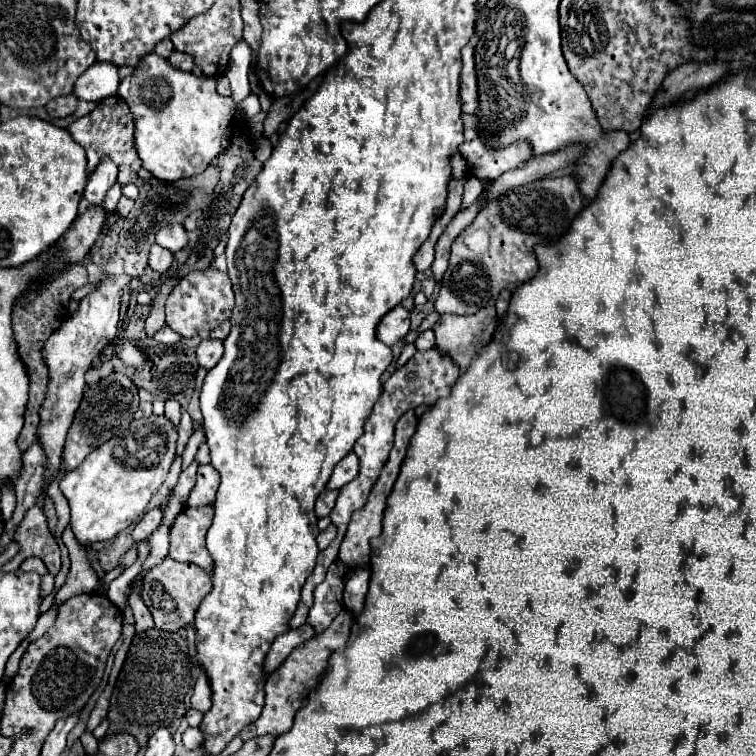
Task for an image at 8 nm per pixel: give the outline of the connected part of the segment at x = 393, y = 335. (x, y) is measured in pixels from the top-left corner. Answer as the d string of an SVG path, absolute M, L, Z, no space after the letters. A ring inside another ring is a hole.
M395 306L385 314L377 324L377 338L387 346L393 346L397 340L405 338L409 332L409 312L403 306Z

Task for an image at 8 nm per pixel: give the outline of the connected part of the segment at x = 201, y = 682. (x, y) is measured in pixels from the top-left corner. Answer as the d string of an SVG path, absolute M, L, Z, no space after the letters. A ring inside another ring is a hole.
M201 672L201 676L197 678L197 684L191 696L191 708L199 712L207 712L211 708L211 688L209 688L209 680L205 672Z

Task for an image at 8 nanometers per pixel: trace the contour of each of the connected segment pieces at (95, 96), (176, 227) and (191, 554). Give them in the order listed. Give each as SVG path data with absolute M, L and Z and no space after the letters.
M95 62L75 82L75 92L73 94L77 94L79 100L99 102L103 98L115 96L119 82L121 80L119 80L115 64L111 64L111 62Z
M171 224L167 228L161 228L157 232L157 244L161 248L167 248L171 252L177 252L177 250L181 250L181 248L185 248L189 244L187 230L181 224Z
M213 506L183 508L171 528L169 556L177 562L193 562L199 568L211 572L213 558L205 548L205 534L211 526Z

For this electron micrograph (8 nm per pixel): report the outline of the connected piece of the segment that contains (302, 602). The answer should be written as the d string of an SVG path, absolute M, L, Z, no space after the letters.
M435 348L431 350L425 350L425 352L417 352L403 368L399 368L383 386L383 392L379 396L379 400L375 402L371 414L367 416L365 420L365 432L363 436L355 442L353 446L353 452L359 456L359 474L355 480L351 480L349 484L345 484L341 490L339 490L339 496L337 496L337 504L335 508L331 510L331 522L337 526L337 536L335 540L319 552L317 556L317 566L315 566L315 572L311 574L311 578L307 578L303 590L301 590L301 598L299 598L299 604L297 604L297 610L293 614L293 618L289 620L289 628L299 628L301 624L305 624L307 620L307 614L309 614L309 608L313 606L313 590L319 582L323 582L325 574L327 574L327 568L331 566L333 560L337 560L337 552L339 552L339 546L345 538L345 532L347 532L347 526L349 526L349 520L351 520L351 514L359 508L365 506L367 502L367 496L375 484L375 480L379 478L379 472L383 468L383 464L387 462L387 456L391 452L391 446L393 446L393 426L395 422L407 412L407 410L413 410L417 408L419 404L433 404L437 398L443 398L447 394L451 394L451 388L455 384L455 380L459 378L459 368L451 362L451 358L443 358L443 354L439 354Z

